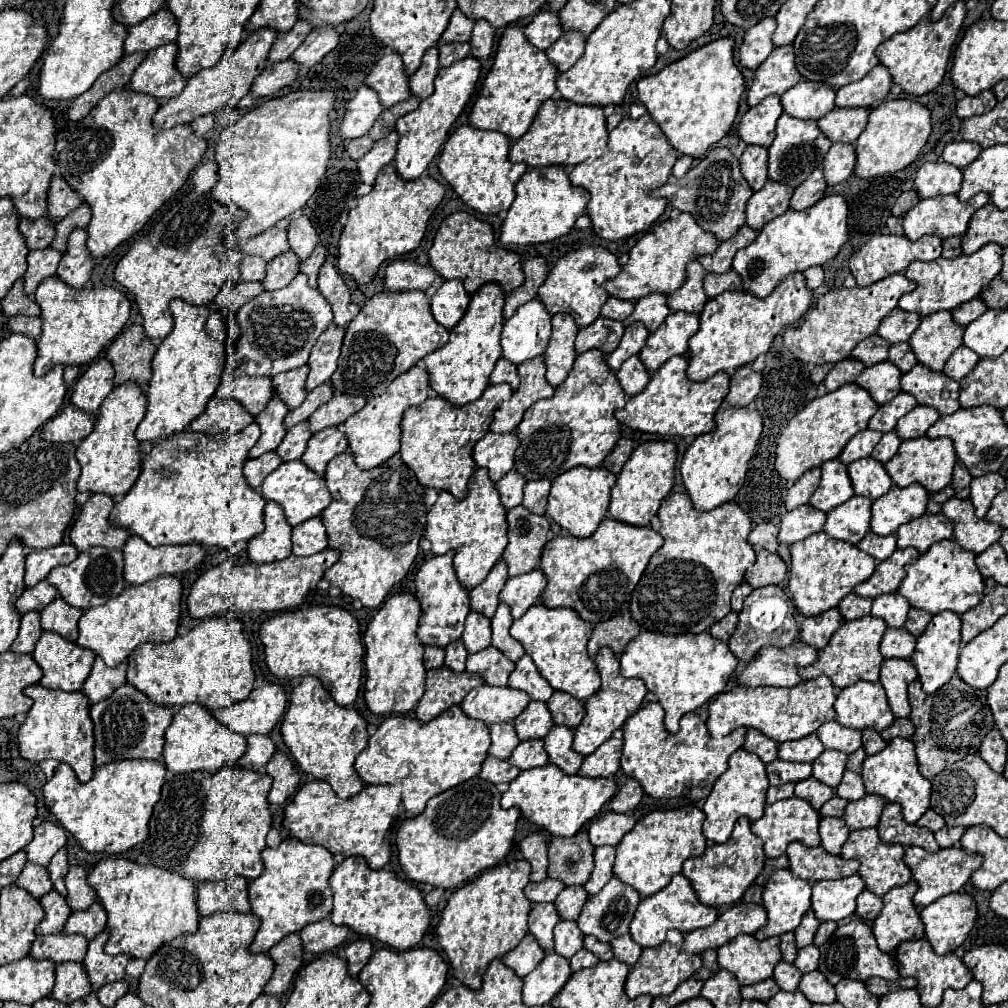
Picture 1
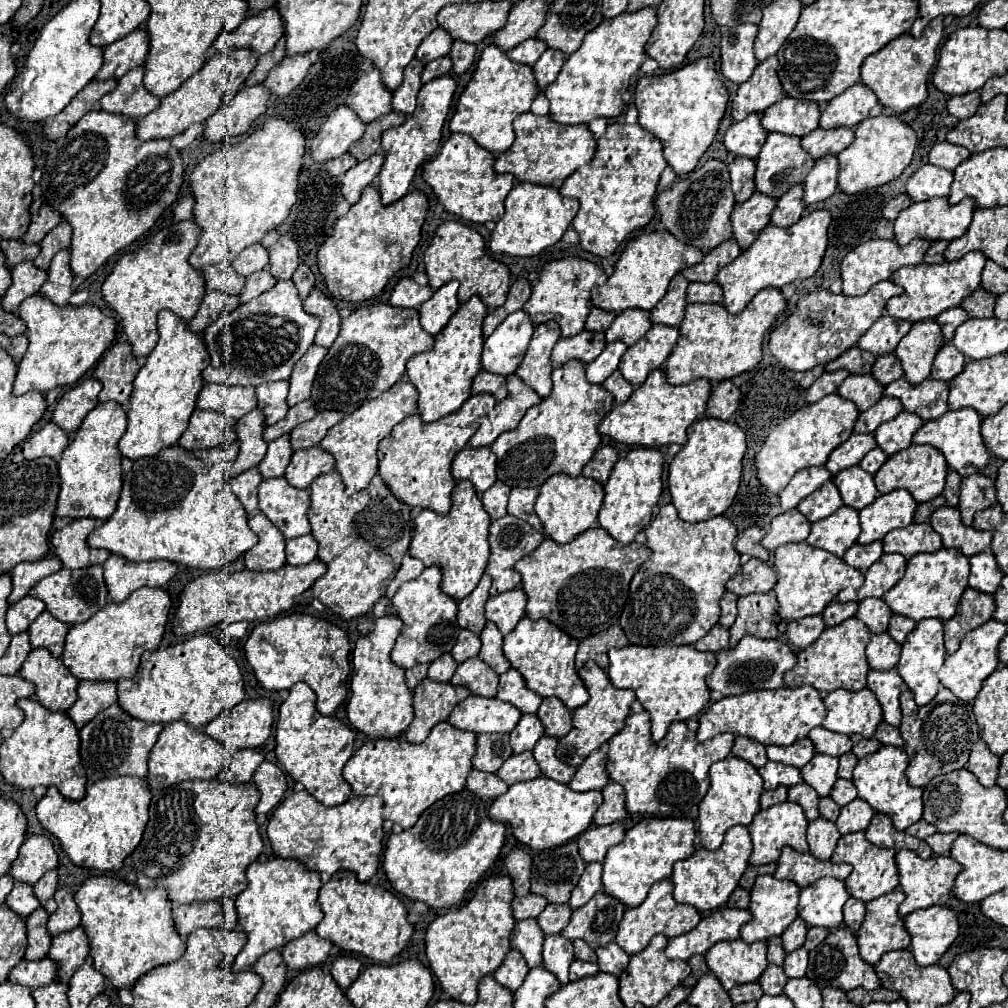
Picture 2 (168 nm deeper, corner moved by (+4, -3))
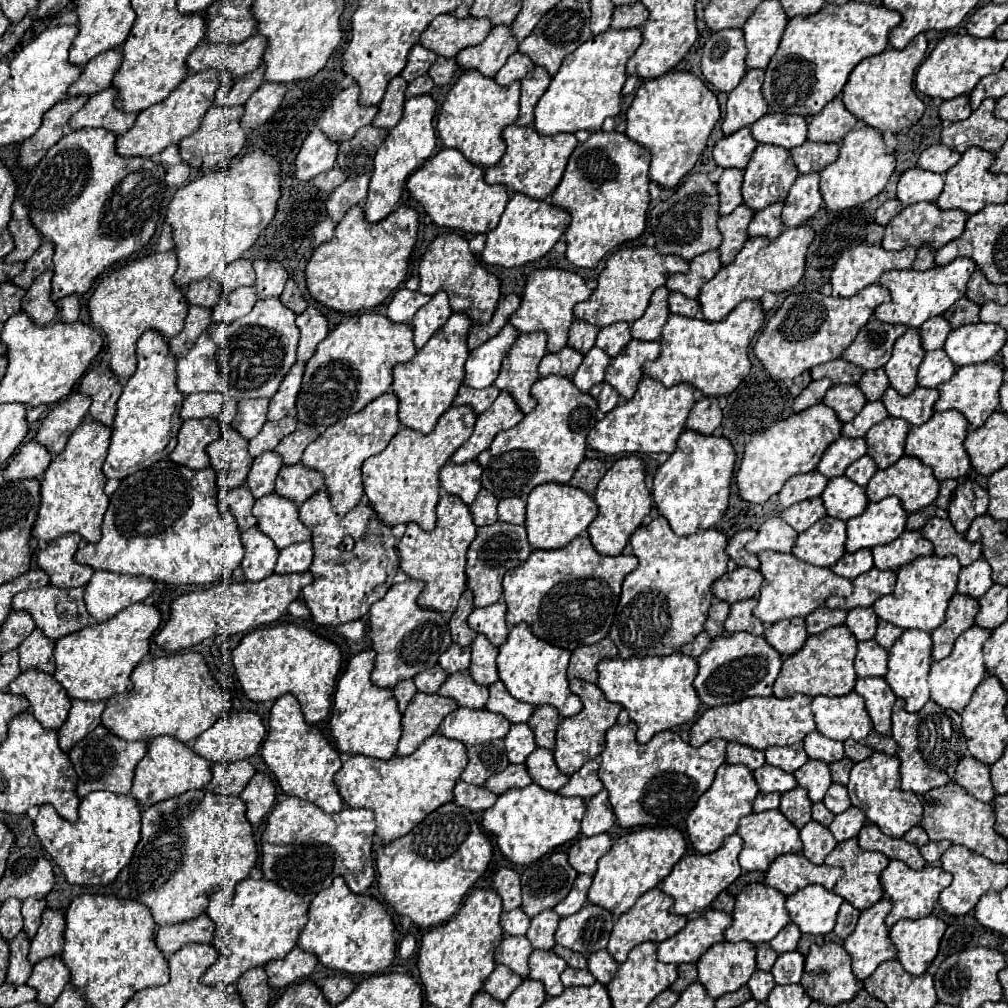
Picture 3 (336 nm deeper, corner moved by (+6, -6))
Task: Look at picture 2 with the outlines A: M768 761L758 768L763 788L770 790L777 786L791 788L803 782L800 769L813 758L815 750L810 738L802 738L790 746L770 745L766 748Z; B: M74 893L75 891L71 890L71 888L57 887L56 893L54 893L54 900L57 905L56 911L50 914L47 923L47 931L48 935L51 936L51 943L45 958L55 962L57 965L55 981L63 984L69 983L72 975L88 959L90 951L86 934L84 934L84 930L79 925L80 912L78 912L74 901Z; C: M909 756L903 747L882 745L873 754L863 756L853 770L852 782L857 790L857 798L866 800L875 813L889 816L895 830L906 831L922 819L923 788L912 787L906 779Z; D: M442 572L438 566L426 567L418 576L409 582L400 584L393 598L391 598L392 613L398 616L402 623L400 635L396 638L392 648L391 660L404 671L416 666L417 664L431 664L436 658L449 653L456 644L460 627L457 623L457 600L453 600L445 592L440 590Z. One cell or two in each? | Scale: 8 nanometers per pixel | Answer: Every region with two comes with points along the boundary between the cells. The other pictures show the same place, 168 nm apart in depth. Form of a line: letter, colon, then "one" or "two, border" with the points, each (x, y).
A: two, border (769, 761), (780, 761), (787, 765), (794, 765), (799, 769)
B: two, border (78, 925), (64, 931), (51, 937)
C: one
D: one

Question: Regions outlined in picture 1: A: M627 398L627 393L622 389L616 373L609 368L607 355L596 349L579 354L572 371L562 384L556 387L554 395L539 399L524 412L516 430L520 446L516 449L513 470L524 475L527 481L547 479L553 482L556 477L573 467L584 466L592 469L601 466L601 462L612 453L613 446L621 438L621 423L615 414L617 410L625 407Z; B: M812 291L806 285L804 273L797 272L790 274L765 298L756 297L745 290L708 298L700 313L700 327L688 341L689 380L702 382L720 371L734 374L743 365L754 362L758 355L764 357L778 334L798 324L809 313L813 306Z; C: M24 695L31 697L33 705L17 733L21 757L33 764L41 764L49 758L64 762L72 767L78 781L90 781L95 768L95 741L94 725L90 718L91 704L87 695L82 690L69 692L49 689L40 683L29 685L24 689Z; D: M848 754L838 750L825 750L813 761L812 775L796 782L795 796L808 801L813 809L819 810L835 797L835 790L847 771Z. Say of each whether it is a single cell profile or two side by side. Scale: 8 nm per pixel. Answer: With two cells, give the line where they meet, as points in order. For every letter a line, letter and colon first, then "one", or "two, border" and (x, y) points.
A: one
B: one
C: one
D: two, border (811, 776), (828, 784), (834, 790)

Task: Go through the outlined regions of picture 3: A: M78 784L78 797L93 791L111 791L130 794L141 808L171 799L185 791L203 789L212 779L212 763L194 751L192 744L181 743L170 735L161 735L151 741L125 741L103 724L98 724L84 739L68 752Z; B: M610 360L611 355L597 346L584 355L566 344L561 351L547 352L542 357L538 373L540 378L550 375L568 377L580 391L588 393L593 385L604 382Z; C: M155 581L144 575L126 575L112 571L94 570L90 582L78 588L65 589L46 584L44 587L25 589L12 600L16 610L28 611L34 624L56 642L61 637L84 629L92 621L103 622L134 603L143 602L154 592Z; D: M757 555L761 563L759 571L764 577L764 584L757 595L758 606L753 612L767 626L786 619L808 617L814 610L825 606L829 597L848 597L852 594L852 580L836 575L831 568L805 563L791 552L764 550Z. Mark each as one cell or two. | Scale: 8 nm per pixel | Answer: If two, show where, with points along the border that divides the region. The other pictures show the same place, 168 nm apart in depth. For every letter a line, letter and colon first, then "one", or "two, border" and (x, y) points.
A: two, border (147, 742), (146, 751), (134, 769), (130, 793)
B: two, border (584, 355), (577, 368), (571, 380)
C: two, border (85, 586), (83, 600), (92, 620)
D: one

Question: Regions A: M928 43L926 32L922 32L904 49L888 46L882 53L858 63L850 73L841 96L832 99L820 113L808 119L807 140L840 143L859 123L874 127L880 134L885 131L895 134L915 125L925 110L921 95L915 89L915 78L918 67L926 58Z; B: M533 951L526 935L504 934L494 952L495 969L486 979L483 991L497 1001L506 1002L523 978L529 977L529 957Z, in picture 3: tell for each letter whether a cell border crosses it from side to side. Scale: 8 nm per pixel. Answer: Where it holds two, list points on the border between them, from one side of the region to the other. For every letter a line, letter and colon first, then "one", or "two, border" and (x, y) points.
A: two, border (841, 95), (843, 104), (860, 122)
B: two, border (496, 964), (500, 963), (508, 966), (522, 978)

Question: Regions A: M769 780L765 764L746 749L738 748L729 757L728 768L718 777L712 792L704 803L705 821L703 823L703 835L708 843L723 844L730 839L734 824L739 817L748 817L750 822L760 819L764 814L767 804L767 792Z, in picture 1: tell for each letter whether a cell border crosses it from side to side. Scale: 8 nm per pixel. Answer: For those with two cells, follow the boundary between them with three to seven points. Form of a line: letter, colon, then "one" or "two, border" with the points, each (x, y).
A: one

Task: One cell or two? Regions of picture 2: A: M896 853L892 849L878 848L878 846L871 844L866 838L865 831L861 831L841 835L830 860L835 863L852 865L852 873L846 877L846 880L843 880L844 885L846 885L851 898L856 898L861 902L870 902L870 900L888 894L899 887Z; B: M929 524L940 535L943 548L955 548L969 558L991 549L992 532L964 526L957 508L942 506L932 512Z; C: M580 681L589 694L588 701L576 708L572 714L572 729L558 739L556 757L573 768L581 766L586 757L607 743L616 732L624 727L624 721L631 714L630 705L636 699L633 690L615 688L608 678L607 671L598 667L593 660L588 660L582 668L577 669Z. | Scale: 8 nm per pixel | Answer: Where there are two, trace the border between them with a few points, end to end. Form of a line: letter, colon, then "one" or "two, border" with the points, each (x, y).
A: one
B: one
C: one

